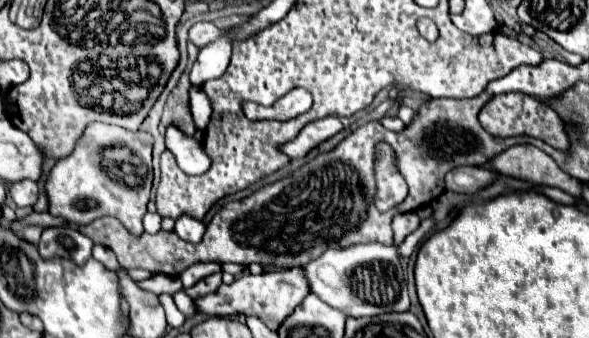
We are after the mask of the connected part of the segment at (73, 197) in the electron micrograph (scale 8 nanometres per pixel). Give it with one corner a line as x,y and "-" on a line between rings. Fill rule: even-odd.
92,122
86,126
86,130
82,132
82,136
78,138
74,150
66,156
66,158
60,158
54,168
50,170
48,174
48,180
46,180
46,196
48,196
48,212
52,216
60,216
72,224
90,224
92,220
100,218
100,216
114,216
118,218
124,228
128,232
132,232
134,236
140,236
144,232
142,228
142,216
146,214
146,204
150,200
150,192
152,188
152,136
146,134
146,132
130,132
126,128
120,128
120,126
112,126
112,124
102,124
102,122
-
114,144
120,144
120,146
132,146
130,150
137,156
142,156
142,162
146,164
146,174
142,174
142,170
138,172
138,168
112,168
112,172
106,174
106,170
102,170
100,166
100,154
104,148
110,148

